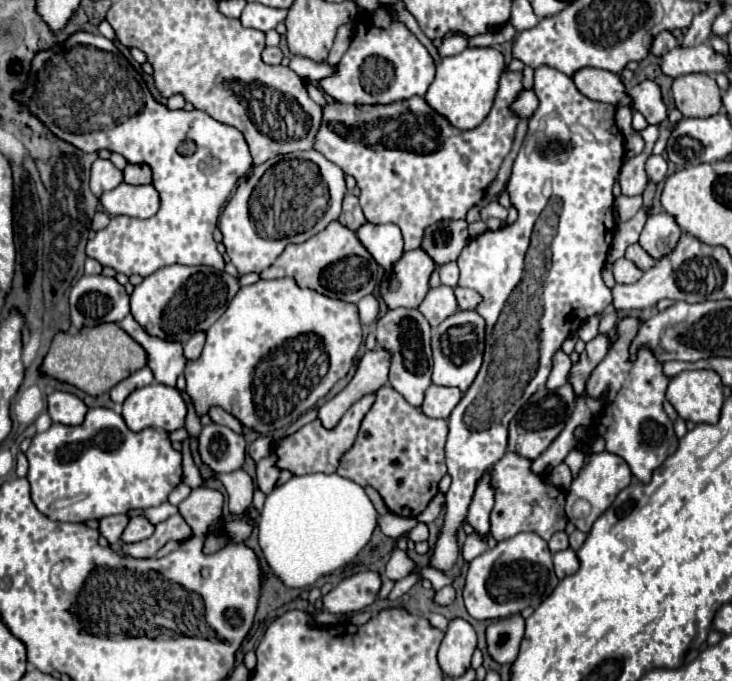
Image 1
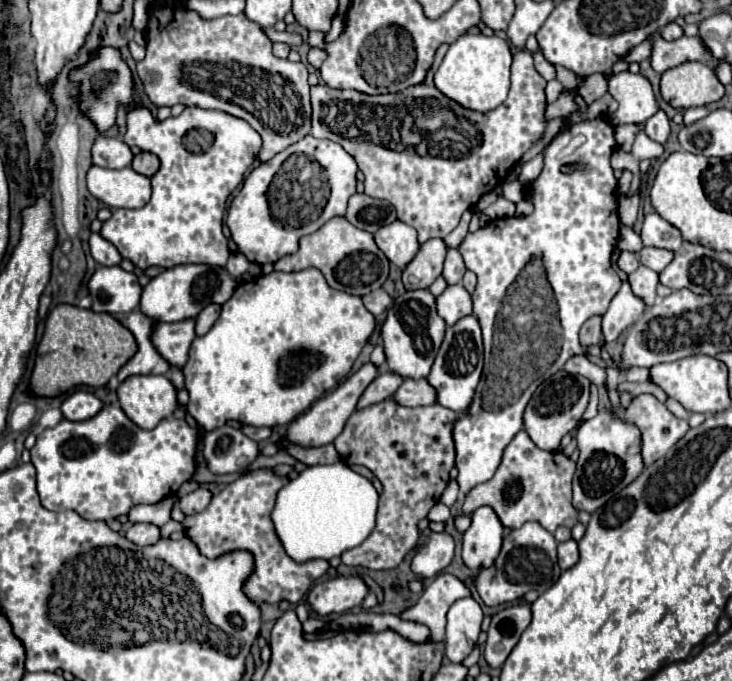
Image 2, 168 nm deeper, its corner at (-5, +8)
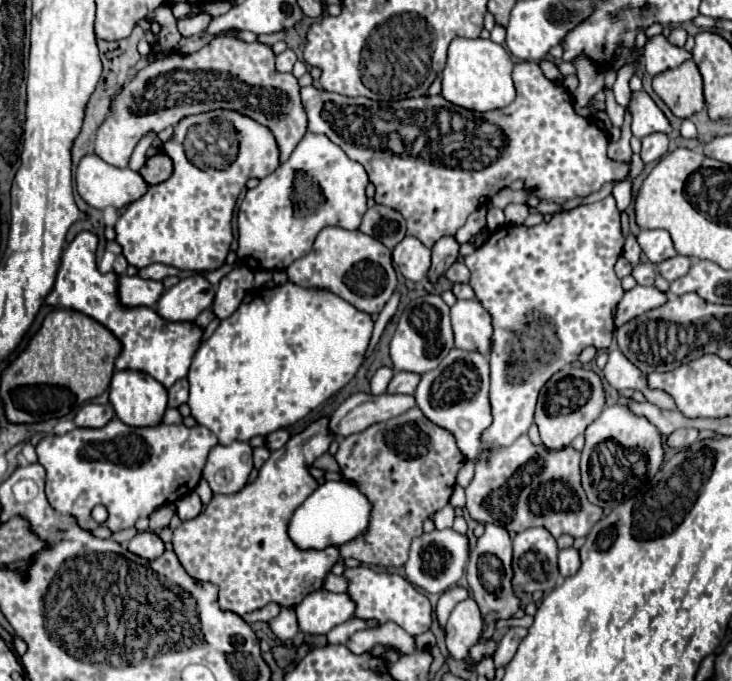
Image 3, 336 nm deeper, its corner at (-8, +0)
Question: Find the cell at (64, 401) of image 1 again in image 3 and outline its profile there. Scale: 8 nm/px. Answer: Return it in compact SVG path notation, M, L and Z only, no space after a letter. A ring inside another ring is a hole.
M89 402L79 410L73 422L75 426L83 426L83 428L103 428L111 418L113 418L113 408L109 404L103 406Z

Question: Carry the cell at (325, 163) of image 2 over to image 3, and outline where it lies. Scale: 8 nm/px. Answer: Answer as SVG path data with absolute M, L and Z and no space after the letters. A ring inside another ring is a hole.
M307 132L301 142L295 146L293 154L287 162L283 162L273 174L263 178L257 188L247 190L239 214L237 214L237 226L239 226L239 248L237 256L243 266L249 270L285 270L291 262L305 256L317 238L317 234L325 226L341 226L345 230L357 230L363 214L367 212L367 172L365 168L351 160L337 144L333 144L323 134Z

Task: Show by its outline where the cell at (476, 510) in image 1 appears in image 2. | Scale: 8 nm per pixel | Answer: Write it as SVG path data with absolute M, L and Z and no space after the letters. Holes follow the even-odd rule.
M480 506L472 512L472 526L464 532L462 558L472 570L490 566L502 546L504 526L490 506Z

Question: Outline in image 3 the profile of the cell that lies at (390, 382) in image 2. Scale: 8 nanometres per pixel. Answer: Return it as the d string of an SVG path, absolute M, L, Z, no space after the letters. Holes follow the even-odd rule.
M395 372L387 392L389 394L413 394L419 380L421 380L421 376L413 374L413 372Z

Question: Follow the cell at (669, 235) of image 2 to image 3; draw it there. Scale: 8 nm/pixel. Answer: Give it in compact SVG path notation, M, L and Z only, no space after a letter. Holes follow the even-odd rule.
M641 230L637 234L637 244L641 246L651 264L659 264L667 258L677 256L673 240L669 238L667 230Z

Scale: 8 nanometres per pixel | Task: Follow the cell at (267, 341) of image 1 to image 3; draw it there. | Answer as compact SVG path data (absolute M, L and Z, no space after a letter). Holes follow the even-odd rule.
M287 282L283 286L275 286L273 290L269 290L269 294L265 294L261 290L257 290L257 292L251 290L245 296L245 300L241 302L241 306L237 308L237 312L231 314L229 318L225 318L219 324L219 328L213 332L213 336L209 340L205 340L199 346L199 350L195 352L195 358L193 358L189 376L187 376L187 380L189 380L189 402L187 404L191 408L191 416L197 420L197 424L213 430L219 438L219 444L223 444L223 446L227 446L233 440L247 442L253 436L259 436L259 434L267 436L273 430L287 428L287 426L295 424L297 420L305 418L309 412L313 412L319 404L323 404L329 396L339 392L345 384L349 384L349 380L355 376L355 372L363 364L369 340L371 340L371 332L373 332L373 320L369 314L357 310L355 306L351 306L349 302L345 302L343 298L337 298L335 294L331 294L327 290L307 290L307 288L301 288L301 286L291 284L291 282Z

